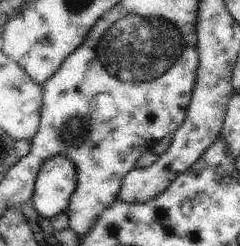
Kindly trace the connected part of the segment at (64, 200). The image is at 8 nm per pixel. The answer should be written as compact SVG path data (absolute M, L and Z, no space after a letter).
M55 156L42 163L30 197L37 213L53 219L67 211L76 185L75 164L71 160Z

